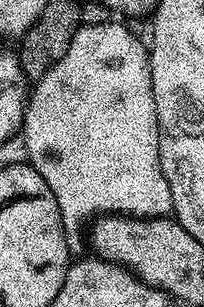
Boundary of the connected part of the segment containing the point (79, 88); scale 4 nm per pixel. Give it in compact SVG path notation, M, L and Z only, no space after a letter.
M81 25L67 52L33 85L20 136L26 139L25 159L48 182L67 233L80 231L86 219L99 214L171 215L172 190L160 170L148 48L124 25Z

